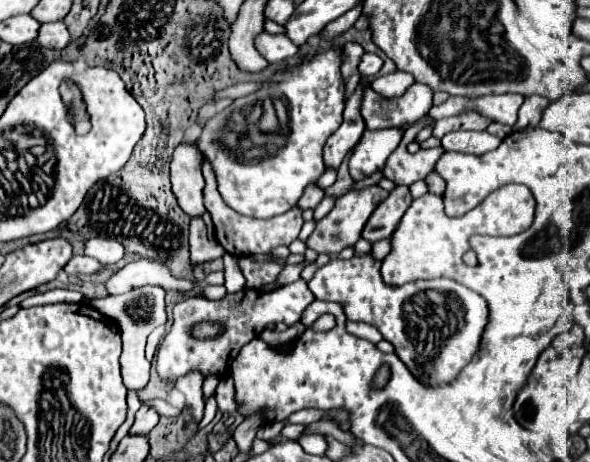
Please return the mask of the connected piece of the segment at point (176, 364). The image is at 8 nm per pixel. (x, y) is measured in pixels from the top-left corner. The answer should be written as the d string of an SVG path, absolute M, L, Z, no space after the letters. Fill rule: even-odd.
M303 279L277 287L275 291L257 291L257 289L243 289L237 295L227 293L219 301L209 301L203 295L189 297L175 305L173 309L173 327L165 335L163 343L157 351L157 373L165 381L173 381L191 369L201 369L203 375L215 373L217 377L227 377L233 359L241 351L243 345L247 345L251 339L259 337L261 331L267 325L285 323L287 327L295 325L301 319L301 313L315 301L315 295L309 291L307 283ZM217 315L217 317L215 317ZM197 323L219 323L223 325L223 333L219 333L213 339L195 339L191 335L193 325Z

